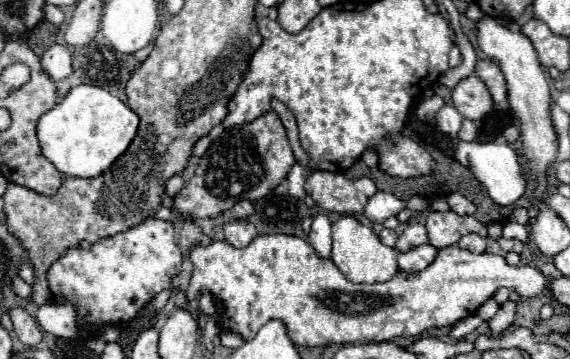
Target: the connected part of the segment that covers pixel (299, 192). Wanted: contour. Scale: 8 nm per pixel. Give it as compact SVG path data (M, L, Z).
M293 165L293 169L289 171L289 175L287 175L287 181L289 181L289 193L293 195L293 197L297 197L297 199L305 199L305 181L307 181L307 177L313 173L313 169L307 169L307 167L301 167L301 165Z

